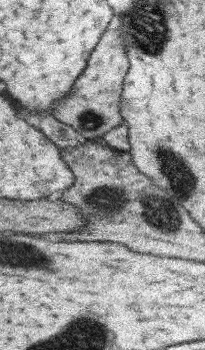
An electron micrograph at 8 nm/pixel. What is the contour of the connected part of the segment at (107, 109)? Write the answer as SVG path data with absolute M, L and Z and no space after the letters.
M119 28L107 30L97 46L93 48L85 70L81 76L75 80L71 88L71 96L65 100L53 104L53 118L71 126L75 132L78 132L87 140L94 140L102 137L108 130L114 126L124 124L120 113L119 103L121 96L121 82L123 74L127 72L127 58L125 58L125 48L121 42L121 32Z

